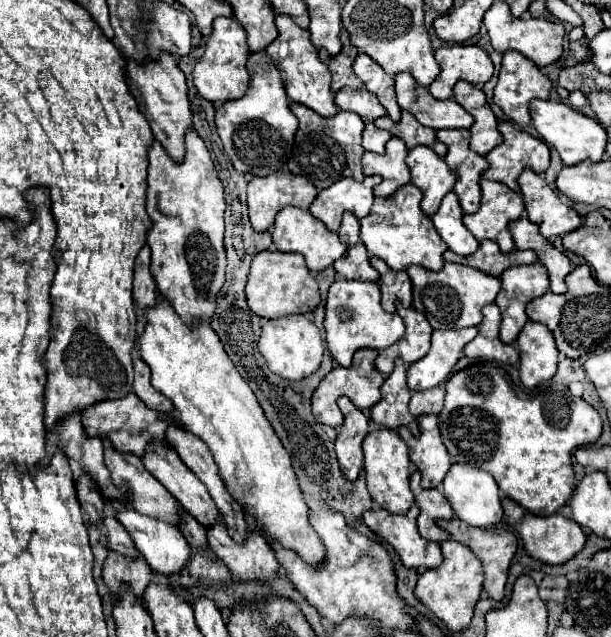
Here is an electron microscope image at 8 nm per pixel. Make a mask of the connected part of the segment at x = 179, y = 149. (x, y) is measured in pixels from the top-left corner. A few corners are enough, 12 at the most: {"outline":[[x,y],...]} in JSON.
{"outline":[[173,55],[127,61],[127,85],[173,161],[193,129]]}

